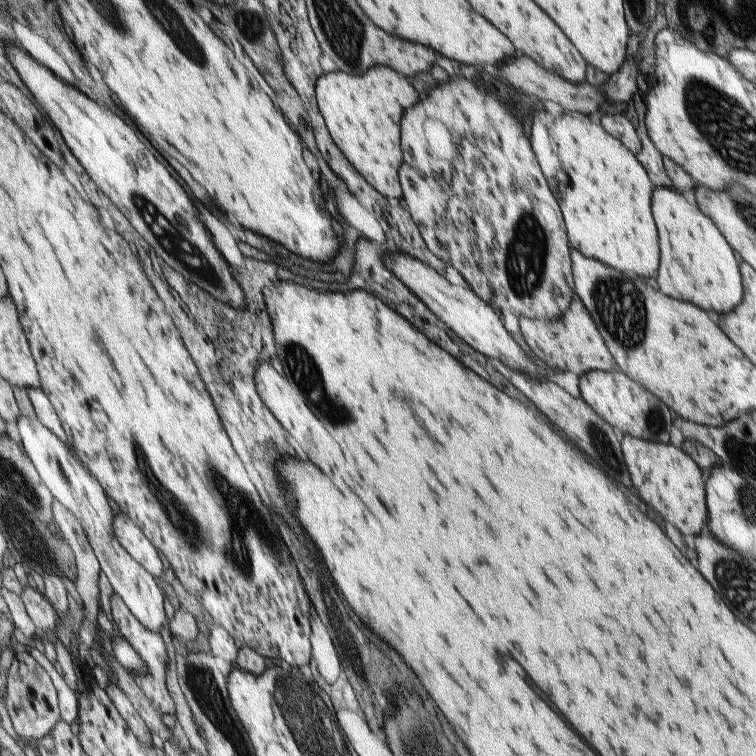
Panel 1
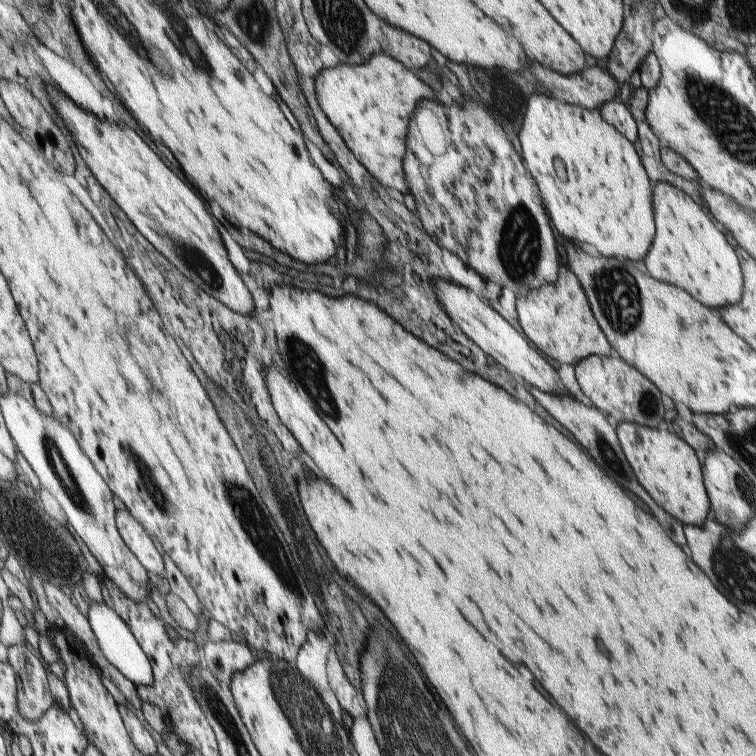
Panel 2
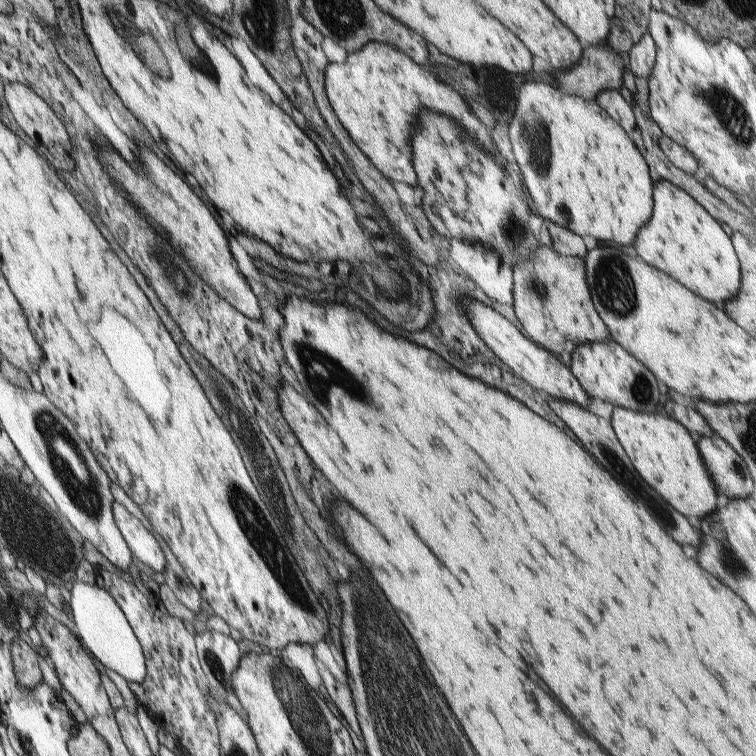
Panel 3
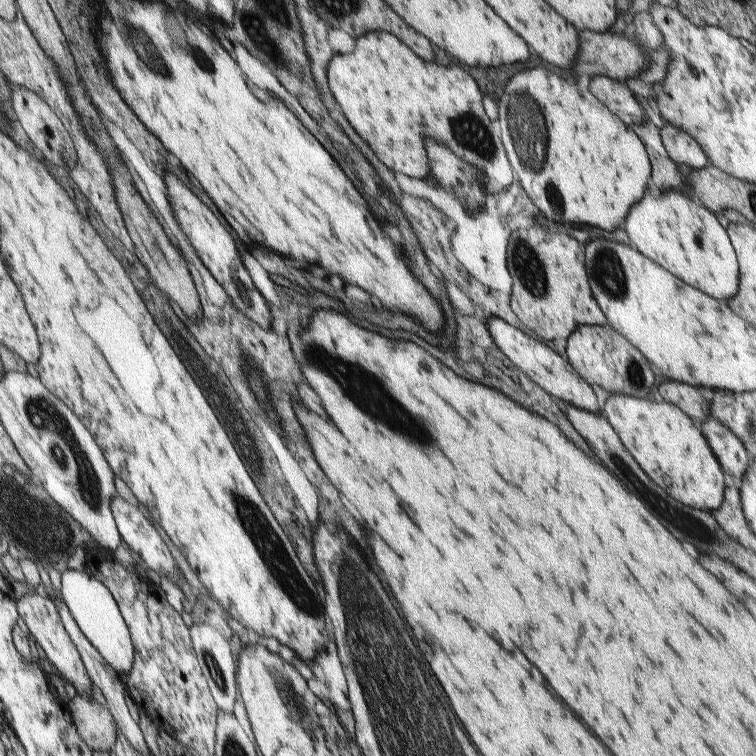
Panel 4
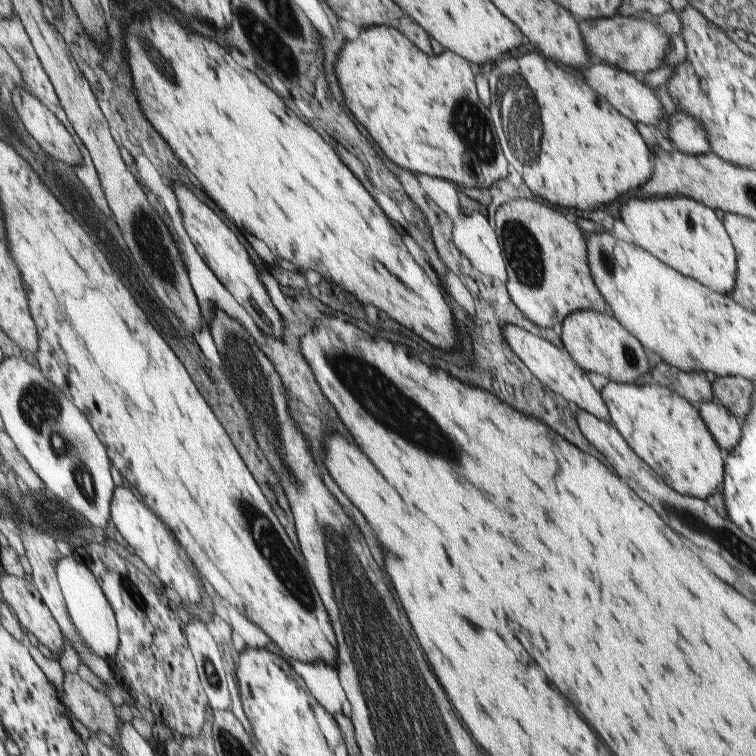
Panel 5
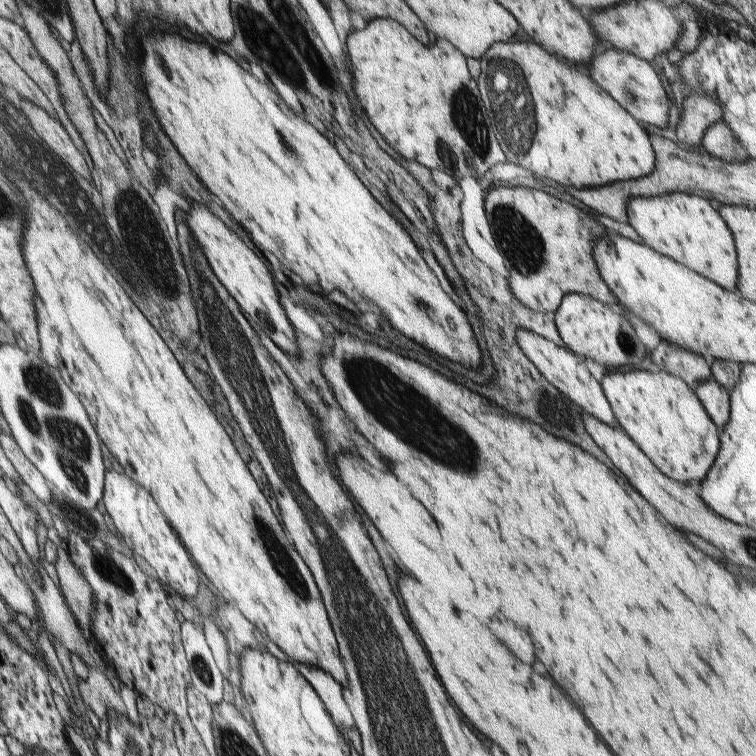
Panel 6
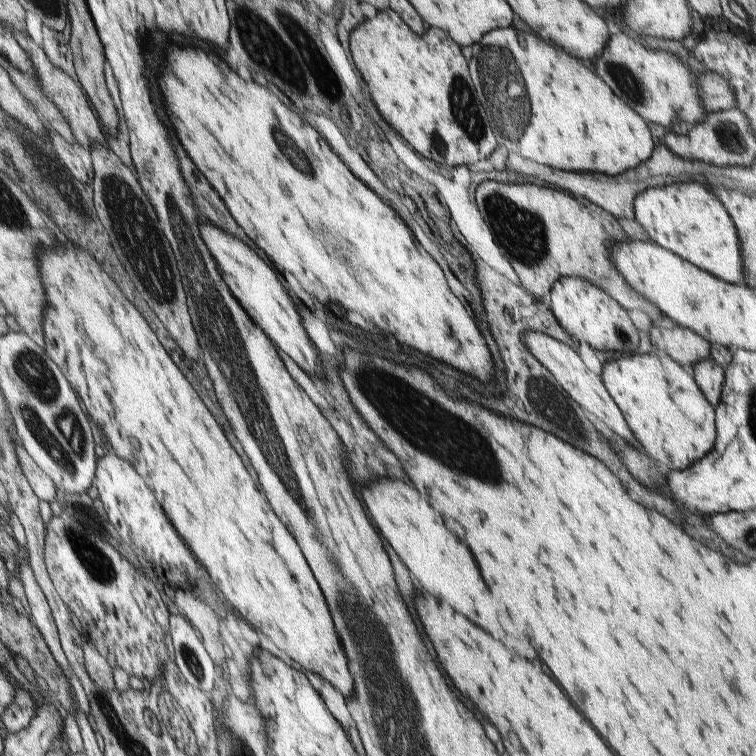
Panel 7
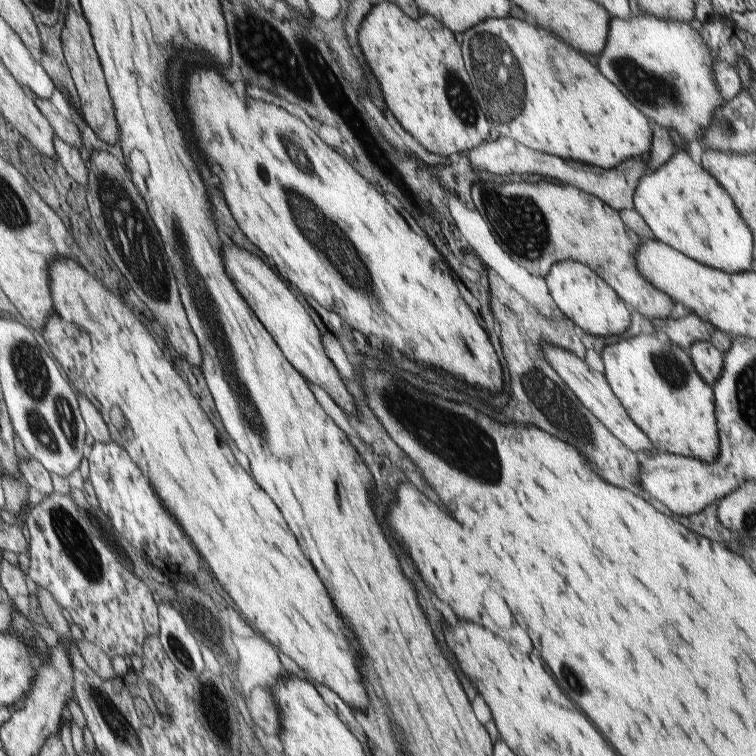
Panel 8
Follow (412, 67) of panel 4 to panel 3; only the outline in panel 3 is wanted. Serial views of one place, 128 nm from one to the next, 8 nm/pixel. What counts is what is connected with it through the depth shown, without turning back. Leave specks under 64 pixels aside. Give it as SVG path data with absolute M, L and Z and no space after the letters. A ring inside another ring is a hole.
M370 41L359 51L348 53L344 63L329 63L325 68L325 91L329 105L351 140L392 183L418 186L412 142L418 112L422 108L453 118L459 127L465 129L468 138L478 140L478 144L494 156L492 140L472 114L464 97L392 45Z

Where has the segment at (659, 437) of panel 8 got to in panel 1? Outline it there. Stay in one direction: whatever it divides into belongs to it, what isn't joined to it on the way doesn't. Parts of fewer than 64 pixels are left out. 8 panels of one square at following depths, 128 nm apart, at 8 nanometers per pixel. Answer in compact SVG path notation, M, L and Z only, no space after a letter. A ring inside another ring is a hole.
M626 434L622 439L621 448L632 484L638 490L640 498L684 536L699 537L708 522L706 475L700 466L684 450L676 448L670 442L664 444Z

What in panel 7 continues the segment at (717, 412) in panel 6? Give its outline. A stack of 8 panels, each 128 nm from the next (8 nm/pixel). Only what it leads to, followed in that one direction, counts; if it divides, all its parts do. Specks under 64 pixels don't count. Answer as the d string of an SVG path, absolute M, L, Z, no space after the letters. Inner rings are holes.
M708 358L695 364L692 375L706 400L717 410L725 381L724 369L712 358Z

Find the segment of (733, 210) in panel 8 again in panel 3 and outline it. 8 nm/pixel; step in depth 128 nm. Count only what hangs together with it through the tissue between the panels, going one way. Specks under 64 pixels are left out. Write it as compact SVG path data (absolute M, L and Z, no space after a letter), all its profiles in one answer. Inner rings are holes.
M660 179L654 191L654 212L649 223L637 232L636 243L633 244L637 256L646 264L655 266L658 270L668 273L674 280L680 281L690 292L699 297L722 306L726 301L736 298L740 290L740 261L736 256L732 240L720 228L716 218L704 208L701 203L686 194L685 189L678 188L670 181Z

